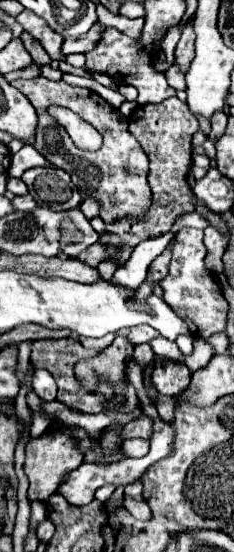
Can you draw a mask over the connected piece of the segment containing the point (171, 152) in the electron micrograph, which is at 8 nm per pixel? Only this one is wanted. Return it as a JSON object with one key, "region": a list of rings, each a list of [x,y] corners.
{"region":[[[176,95],[162,103],[156,103],[156,105],[138,106],[129,119],[130,133],[134,135],[150,159],[148,183],[150,183],[154,201],[152,201],[152,207],[146,213],[146,217],[142,217],[138,221],[122,219],[114,225],[106,225],[106,229],[112,233],[112,237],[102,237],[102,241],[110,245],[110,251],[122,253],[122,263],[130,257],[130,251],[140,241],[168,233],[180,213],[194,211],[194,205],[190,199],[192,193],[190,193],[186,175],[188,175],[188,169],[192,167],[192,135],[198,129],[198,121],[190,113],[188,103],[180,101]]]}

